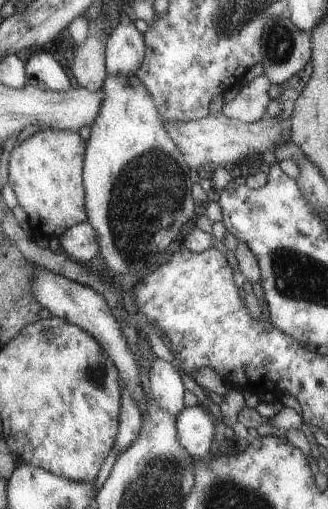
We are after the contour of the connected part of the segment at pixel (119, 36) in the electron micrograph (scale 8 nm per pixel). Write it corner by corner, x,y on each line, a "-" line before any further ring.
120,19
106,40
107,74
135,74
140,66
145,44
138,30
126,19

